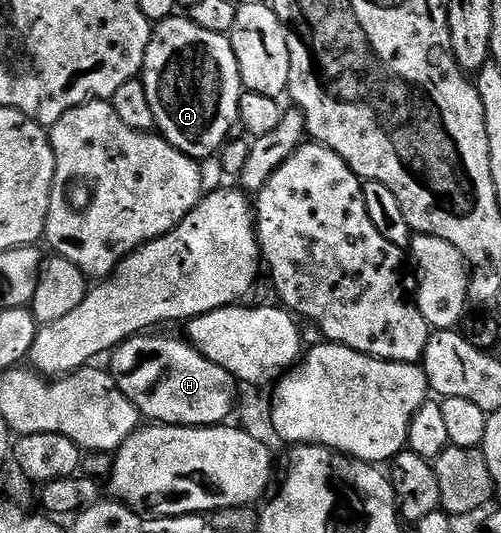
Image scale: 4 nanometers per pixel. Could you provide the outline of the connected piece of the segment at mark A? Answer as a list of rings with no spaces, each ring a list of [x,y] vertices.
[[[179,16],[166,17],[154,26],[151,42],[145,51],[141,80],[145,92],[149,94],[155,124],[162,137],[186,157],[204,159],[203,157],[211,157],[216,152],[215,157],[232,136],[231,128],[240,124],[239,108],[245,92],[241,67],[230,36],[205,31],[205,27],[197,27],[190,16]]]

